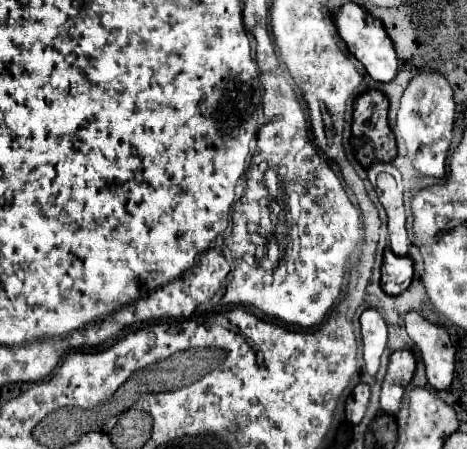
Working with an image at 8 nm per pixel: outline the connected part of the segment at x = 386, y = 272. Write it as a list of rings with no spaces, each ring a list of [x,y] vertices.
[[[385,250],[381,266],[381,288],[389,296],[399,296],[413,280],[413,260],[409,256],[395,256]]]

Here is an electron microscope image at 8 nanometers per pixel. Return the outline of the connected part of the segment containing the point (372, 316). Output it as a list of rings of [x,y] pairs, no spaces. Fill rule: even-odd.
[[[365,310],[361,314],[361,334],[363,334],[363,354],[365,366],[371,376],[377,374],[379,358],[387,346],[387,324],[377,310]]]

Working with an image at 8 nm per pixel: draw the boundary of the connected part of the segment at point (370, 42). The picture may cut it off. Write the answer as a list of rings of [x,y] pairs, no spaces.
[[[345,4],[339,12],[337,12],[337,28],[339,28],[339,34],[341,38],[347,42],[347,48],[349,52],[365,66],[367,74],[377,80],[377,82],[391,82],[395,76],[397,76],[397,66],[399,66],[399,60],[397,60],[397,54],[395,54],[395,48],[393,48],[393,42],[389,40],[383,24],[373,18],[365,8],[357,6],[357,4]]]

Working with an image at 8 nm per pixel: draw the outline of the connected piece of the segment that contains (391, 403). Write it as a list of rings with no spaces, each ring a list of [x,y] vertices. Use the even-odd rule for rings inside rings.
[[[397,350],[389,358],[387,376],[383,380],[381,390],[381,408],[389,414],[399,412],[401,400],[405,394],[405,386],[411,382],[415,374],[415,356],[409,350]]]

